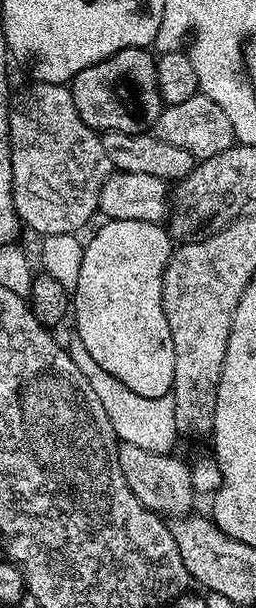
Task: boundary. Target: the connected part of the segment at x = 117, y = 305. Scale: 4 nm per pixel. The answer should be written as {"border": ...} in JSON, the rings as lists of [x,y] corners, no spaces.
{"border":[[[107,219],[95,231],[95,236],[86,240],[83,248],[83,257],[81,259],[81,277],[77,277],[77,285],[73,292],[73,319],[75,315],[75,331],[77,342],[85,345],[89,357],[109,373],[117,381],[125,385],[137,397],[147,397],[156,399],[157,397],[170,396],[171,386],[173,385],[173,369],[175,368],[175,354],[173,353],[173,333],[169,333],[169,321],[165,321],[165,309],[163,308],[163,274],[167,268],[167,263],[171,259],[173,250],[173,240],[166,226],[149,221],[117,221],[116,219]]]}

